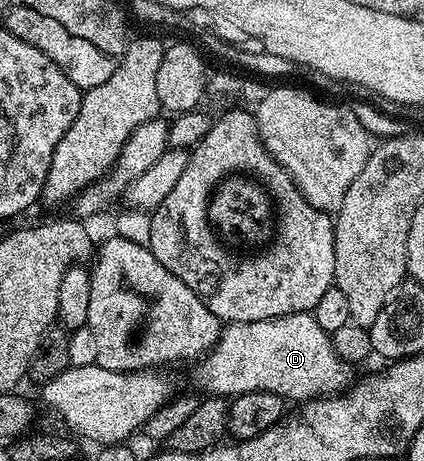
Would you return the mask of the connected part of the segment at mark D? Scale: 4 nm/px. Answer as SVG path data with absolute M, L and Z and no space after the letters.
M295 312L273 320L259 320L245 324L228 324L221 331L220 340L199 365L196 384L208 396L235 398L247 392L278 394L285 402L319 400L321 396L335 396L353 383L353 365L344 360L332 347L331 335L318 326L311 312Z

